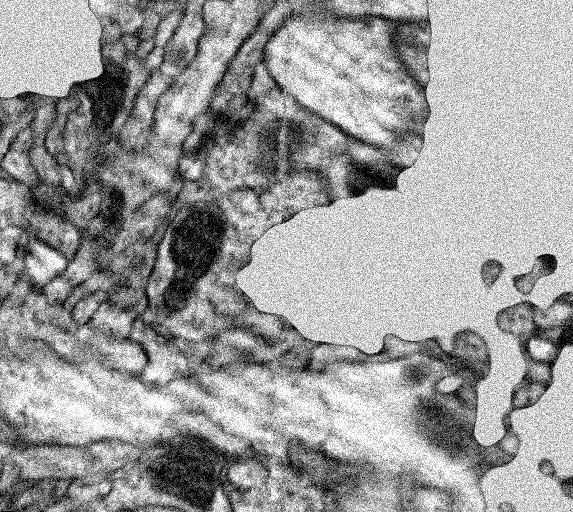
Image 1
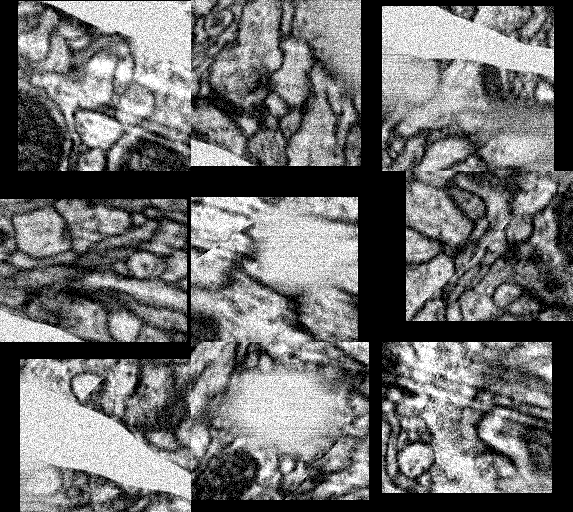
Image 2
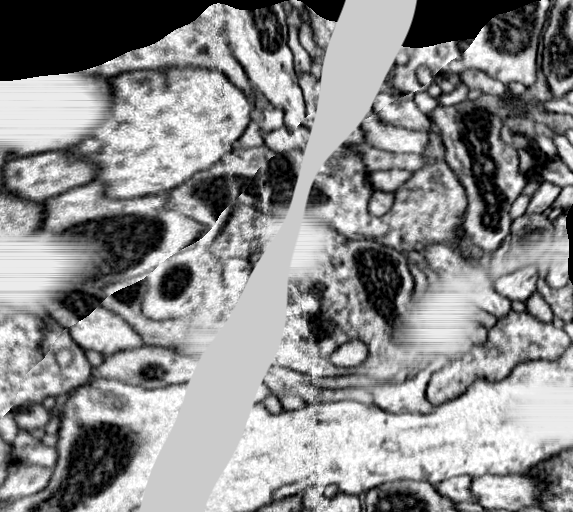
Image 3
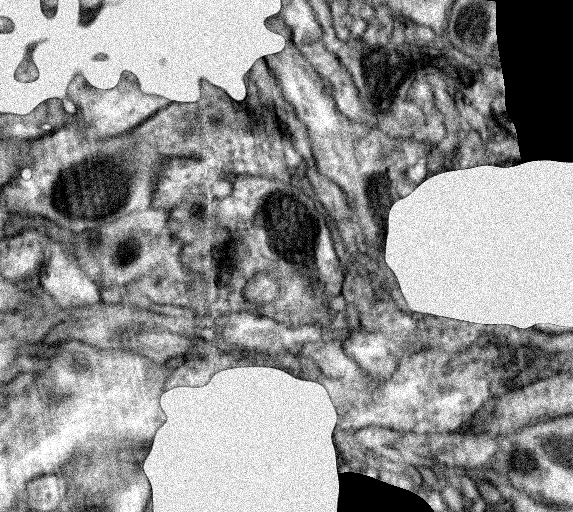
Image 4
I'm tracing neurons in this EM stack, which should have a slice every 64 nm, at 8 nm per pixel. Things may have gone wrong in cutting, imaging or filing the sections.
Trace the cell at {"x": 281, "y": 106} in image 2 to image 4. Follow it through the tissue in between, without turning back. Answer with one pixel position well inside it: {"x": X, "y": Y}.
{"x": 417, "y": 173}

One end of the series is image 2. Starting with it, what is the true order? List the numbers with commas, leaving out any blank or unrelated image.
2, 4, 1, 3

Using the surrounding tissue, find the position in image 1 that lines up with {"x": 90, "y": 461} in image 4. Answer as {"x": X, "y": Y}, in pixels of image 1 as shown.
{"x": 399, "y": 474}

